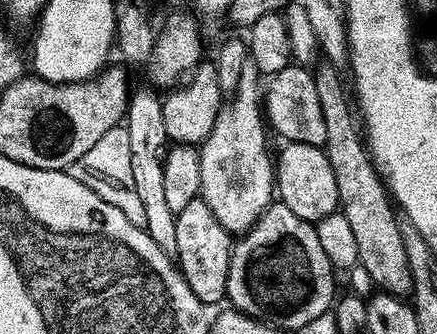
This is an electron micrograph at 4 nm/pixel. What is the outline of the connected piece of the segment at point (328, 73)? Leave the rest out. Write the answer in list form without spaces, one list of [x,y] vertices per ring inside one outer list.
[[[319,62],[312,72],[321,116],[324,117],[327,138],[324,150],[328,165],[332,165],[332,173],[336,177],[339,208],[342,215],[348,217],[356,241],[358,267],[366,270],[365,278],[373,286],[375,283],[379,292],[399,297],[409,296],[412,292],[412,269],[408,269],[408,252],[404,250],[402,223],[396,214],[392,196],[366,150],[364,135],[360,130],[347,84],[346,87],[342,84],[342,73],[331,63]]]

